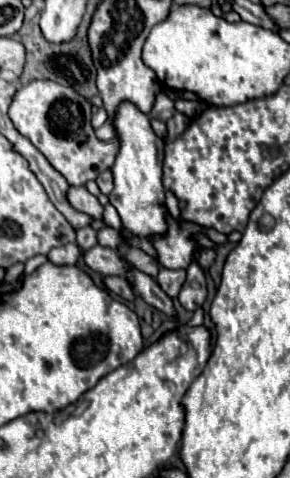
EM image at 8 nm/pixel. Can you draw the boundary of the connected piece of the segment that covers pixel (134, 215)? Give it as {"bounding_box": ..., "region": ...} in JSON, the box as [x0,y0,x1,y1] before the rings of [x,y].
{"bounding_box":[110,100,166,238],"region":[[[122,100],[112,116],[112,126],[118,136],[118,154],[112,166],[114,190],[110,194],[110,204],[120,214],[124,228],[136,236],[148,238],[152,234],[166,232],[166,206],[164,206],[164,186],[162,186],[162,150],[164,142],[158,138],[150,126],[150,118],[132,102]]]}

